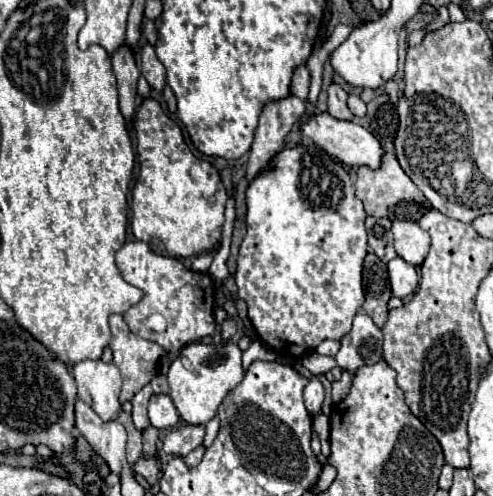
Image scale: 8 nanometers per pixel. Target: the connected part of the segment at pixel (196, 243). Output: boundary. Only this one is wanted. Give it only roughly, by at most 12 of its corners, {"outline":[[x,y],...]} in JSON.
{"outline":[[154,98],[134,120],[132,230],[188,258],[222,236],[226,188]]}

